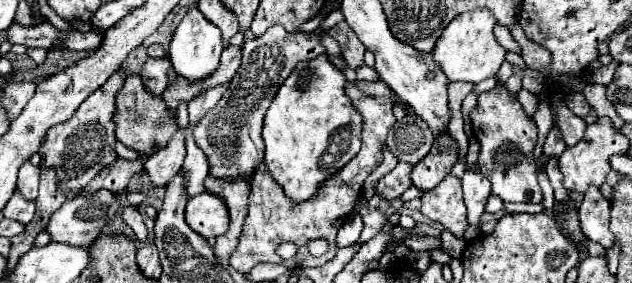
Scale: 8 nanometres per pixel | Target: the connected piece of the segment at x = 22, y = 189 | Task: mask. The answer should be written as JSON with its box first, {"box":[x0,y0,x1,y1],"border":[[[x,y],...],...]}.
{"box":[17,162,39,200],"border":[[[25,162],[19,168],[19,178],[17,178],[17,192],[25,200],[35,200],[37,198],[37,182],[39,182],[39,166],[33,166],[31,162]]]}

